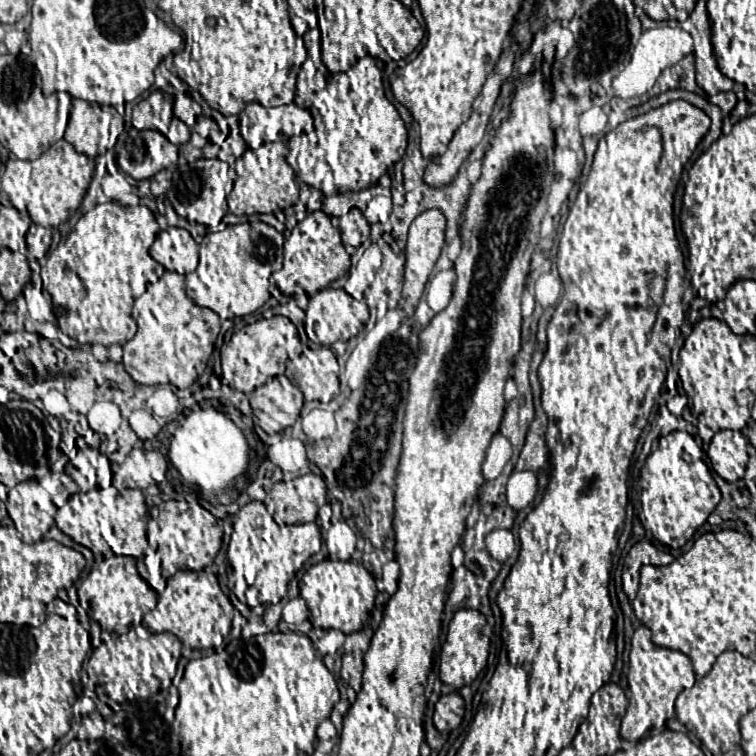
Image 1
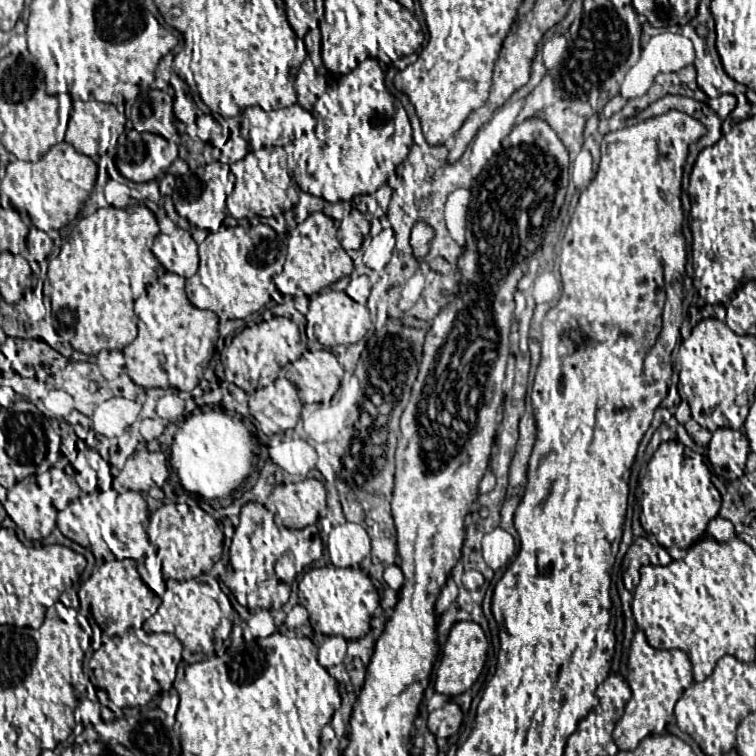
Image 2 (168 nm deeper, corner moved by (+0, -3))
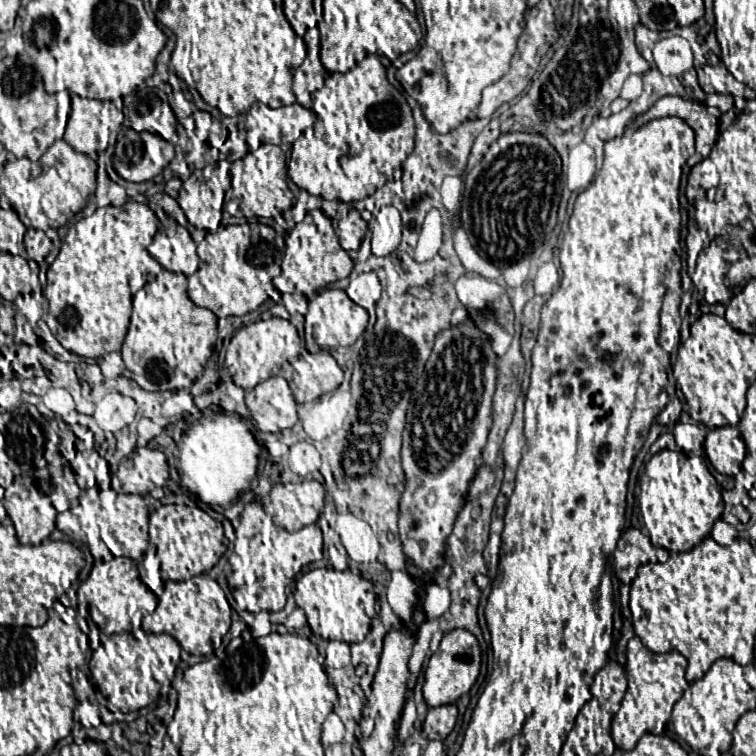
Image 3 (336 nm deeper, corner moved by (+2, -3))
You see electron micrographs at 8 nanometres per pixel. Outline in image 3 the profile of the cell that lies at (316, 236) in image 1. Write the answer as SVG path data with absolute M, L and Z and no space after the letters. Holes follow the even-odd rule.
M322 210L308 212L306 218L286 234L286 256L282 260L282 276L286 276L304 296L310 298L316 292L324 290L328 284L348 278L352 268L352 258L340 248L332 222Z

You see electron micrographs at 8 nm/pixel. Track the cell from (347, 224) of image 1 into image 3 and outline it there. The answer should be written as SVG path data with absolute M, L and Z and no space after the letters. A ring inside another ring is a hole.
M350 208L350 212L338 222L338 239L344 250L358 250L360 248L364 232L368 229L367 222L362 220L358 210Z

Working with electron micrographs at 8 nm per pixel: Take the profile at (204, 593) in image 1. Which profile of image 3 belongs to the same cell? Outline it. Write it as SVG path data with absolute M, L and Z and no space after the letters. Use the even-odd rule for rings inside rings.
M201 574L184 582L168 580L156 610L142 618L142 628L150 634L170 634L186 652L210 658L230 629L231 614L223 589L207 574Z

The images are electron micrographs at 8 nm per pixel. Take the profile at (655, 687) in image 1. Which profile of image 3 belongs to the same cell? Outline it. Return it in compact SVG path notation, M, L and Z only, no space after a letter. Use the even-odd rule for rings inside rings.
M638 636L628 642L626 656L628 690L618 714L612 718L612 740L618 748L632 750L640 736L648 733L659 735L664 732L676 700L680 700L684 690L688 688L688 682L684 678L688 662L676 650L664 654L648 650Z

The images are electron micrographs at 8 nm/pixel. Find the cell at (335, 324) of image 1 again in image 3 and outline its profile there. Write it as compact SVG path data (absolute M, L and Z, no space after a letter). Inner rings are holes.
M324 290L308 304L306 314L306 332L312 332L312 338L320 348L338 348L338 346L352 346L366 330L368 324L368 312L360 308L358 304L352 304L348 300L344 290Z

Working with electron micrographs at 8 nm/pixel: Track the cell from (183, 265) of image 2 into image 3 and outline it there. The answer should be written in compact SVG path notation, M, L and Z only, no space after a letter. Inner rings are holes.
M176 222L166 228L162 226L156 232L154 242L148 246L148 252L170 272L190 276L198 270L196 244L190 238L188 230Z

